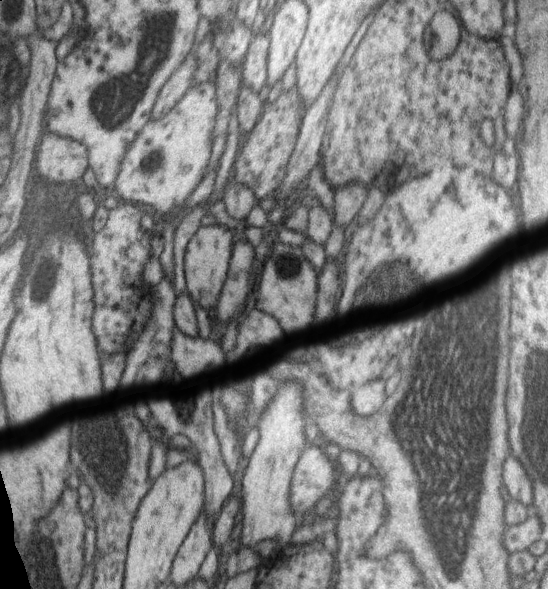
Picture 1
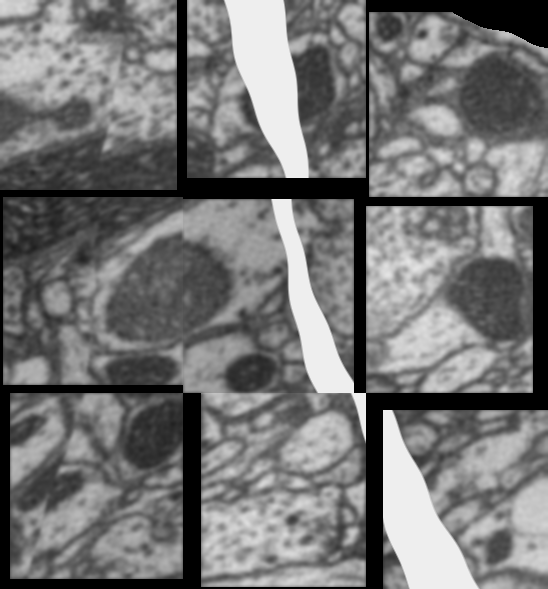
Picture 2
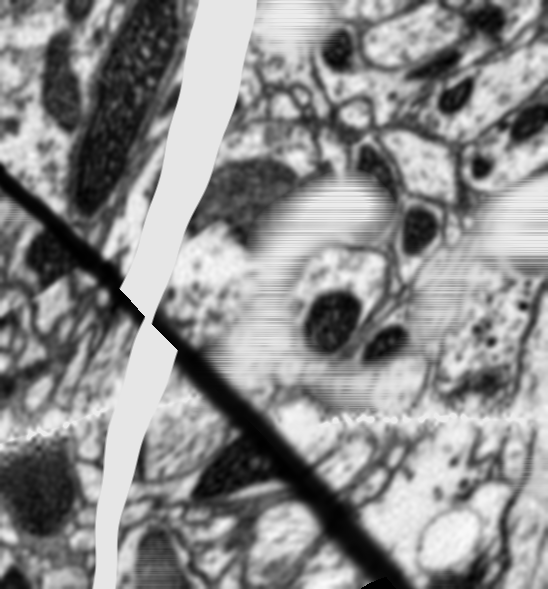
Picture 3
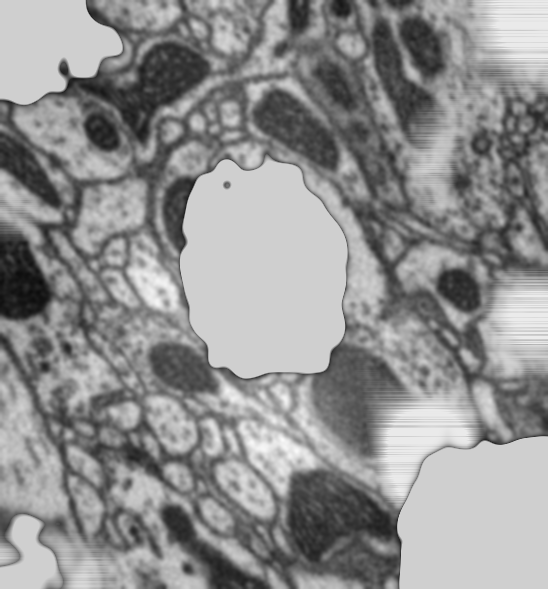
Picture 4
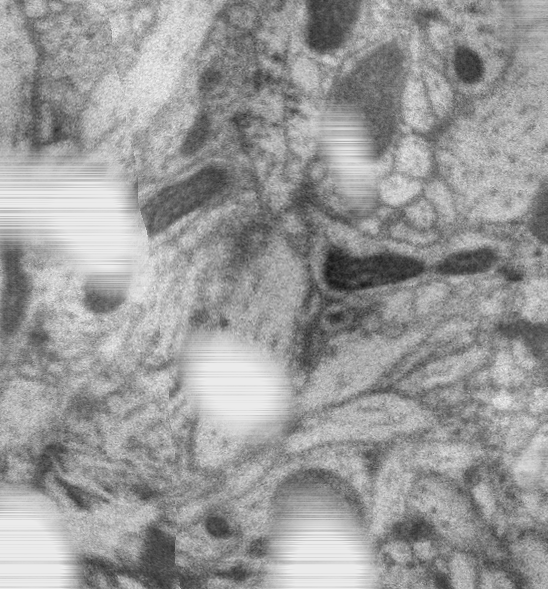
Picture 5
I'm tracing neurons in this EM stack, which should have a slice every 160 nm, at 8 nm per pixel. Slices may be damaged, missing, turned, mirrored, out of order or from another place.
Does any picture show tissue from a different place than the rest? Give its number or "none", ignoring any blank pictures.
5

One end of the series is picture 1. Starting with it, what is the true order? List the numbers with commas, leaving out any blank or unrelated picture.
1, 2, 3, 4

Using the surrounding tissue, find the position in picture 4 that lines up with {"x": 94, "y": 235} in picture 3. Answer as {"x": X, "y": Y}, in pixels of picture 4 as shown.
{"x": 409, "y": 248}

